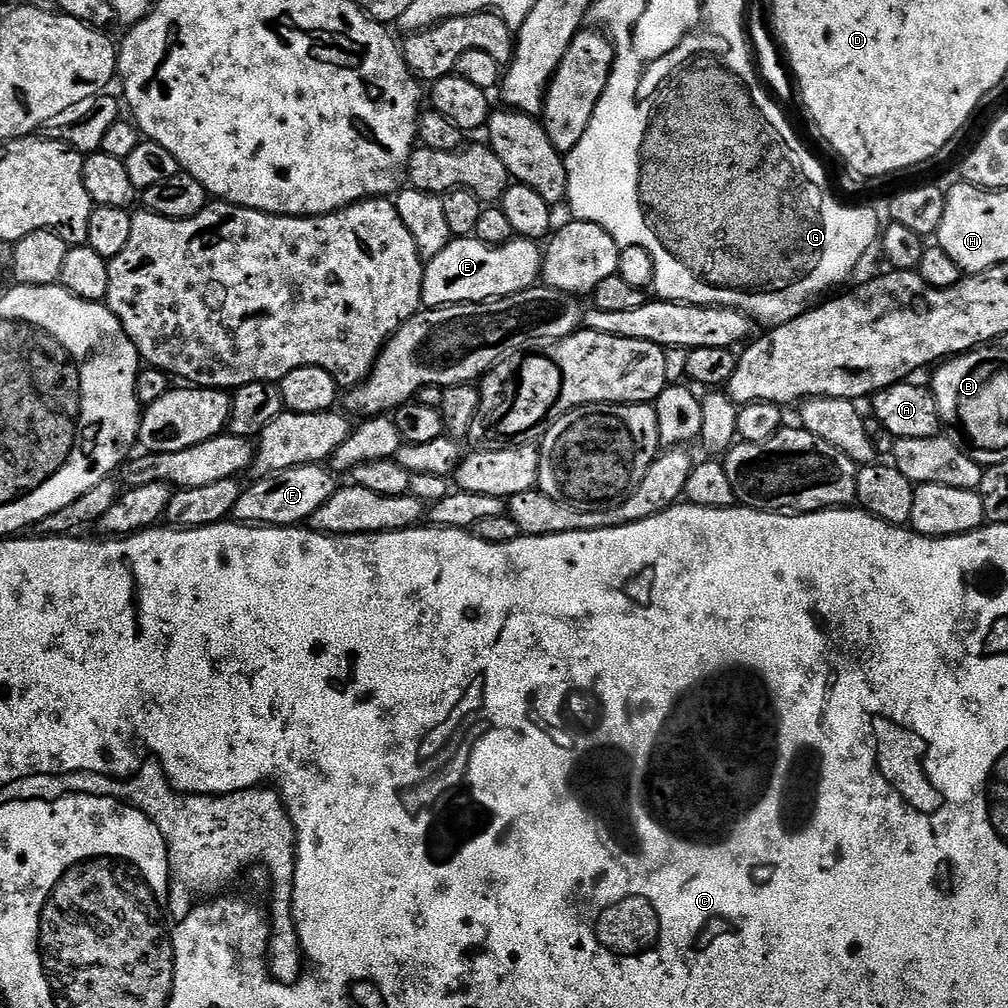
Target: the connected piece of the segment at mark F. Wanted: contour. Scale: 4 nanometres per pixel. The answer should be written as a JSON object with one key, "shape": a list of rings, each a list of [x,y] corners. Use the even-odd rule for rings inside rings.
{"shape":[[[323,463],[299,464],[278,470],[269,476],[253,479],[253,484],[243,489],[232,511],[231,519],[242,524],[286,528],[300,526],[311,519],[314,510],[336,493],[337,477]]]}

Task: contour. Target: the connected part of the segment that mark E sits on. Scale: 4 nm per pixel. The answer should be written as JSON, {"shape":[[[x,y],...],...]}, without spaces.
{"shape":[[[454,238],[442,254],[425,263],[420,299],[428,310],[450,304],[483,304],[524,292],[541,276],[542,248],[535,240],[512,238],[492,247],[475,238]]]}

